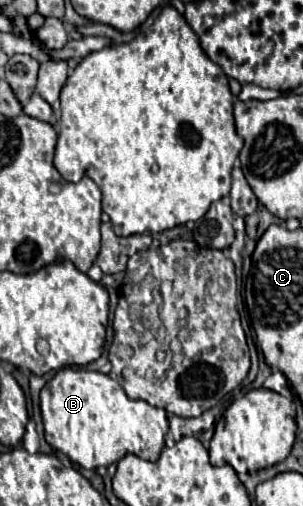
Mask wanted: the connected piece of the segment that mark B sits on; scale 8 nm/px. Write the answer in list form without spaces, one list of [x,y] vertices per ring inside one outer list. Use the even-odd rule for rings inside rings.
[[[60,369],[40,391],[40,407],[42,407],[42,421],[44,421],[44,437],[48,445],[64,455],[70,457],[72,463],[80,465],[82,469],[98,469],[108,467],[110,463],[118,463],[124,455],[132,453],[144,461],[156,461],[164,449],[164,437],[168,433],[168,417],[166,411],[160,407],[152,407],[142,399],[130,399],[120,381],[104,375],[100,371],[86,371],[86,369]]]

